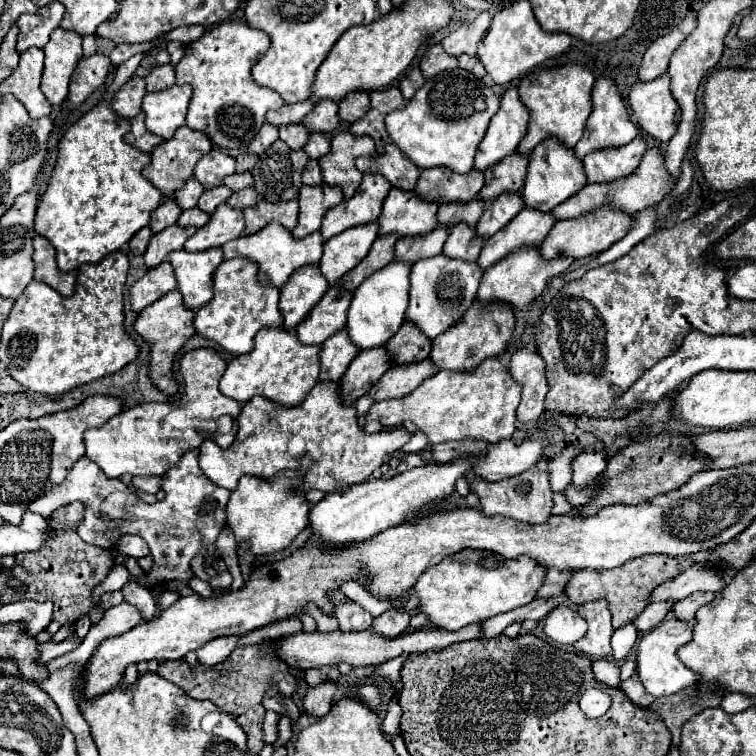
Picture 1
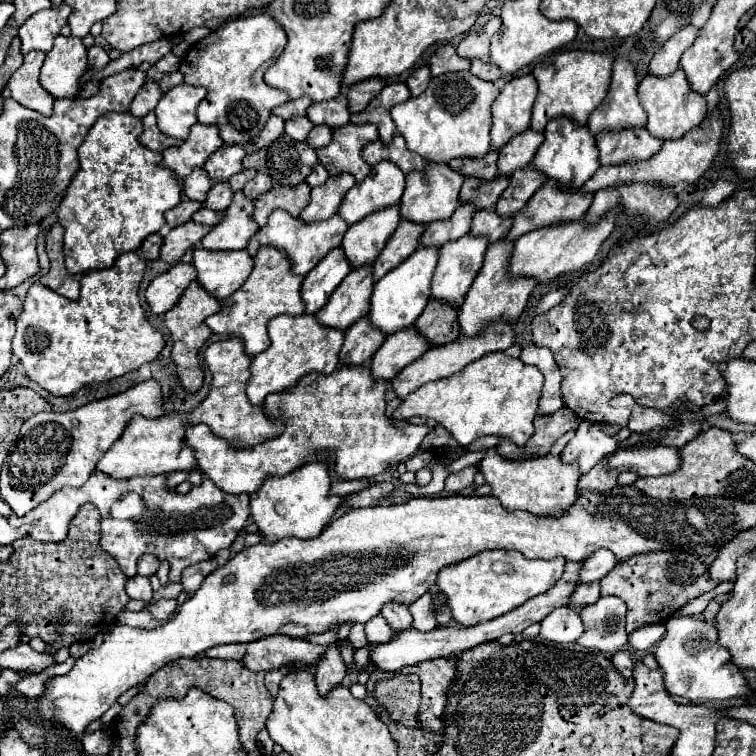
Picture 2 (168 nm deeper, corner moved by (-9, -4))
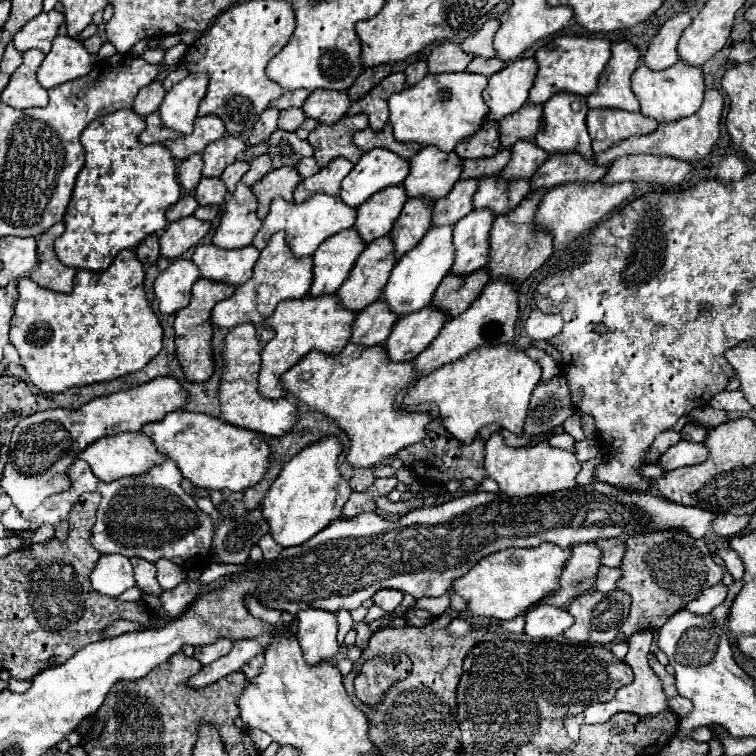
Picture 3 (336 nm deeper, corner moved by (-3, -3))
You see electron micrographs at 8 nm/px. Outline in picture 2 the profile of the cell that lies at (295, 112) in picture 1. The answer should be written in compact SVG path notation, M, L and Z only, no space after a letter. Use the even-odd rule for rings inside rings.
M300 97L300 99L292 99L292 101L286 101L284 105L276 107L272 113L282 117L282 119L290 119L290 117L296 117L296 115L306 115L306 109L310 107L312 99L310 97Z

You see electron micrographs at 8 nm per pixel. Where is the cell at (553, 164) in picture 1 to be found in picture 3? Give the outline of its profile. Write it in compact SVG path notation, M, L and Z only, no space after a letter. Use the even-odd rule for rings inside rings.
M554 94L554 98L550 98L544 104L544 116L542 116L540 130L538 130L536 138L534 138L534 144L540 146L550 156L578 152L584 160L590 160L594 156L594 150L590 146L592 138L590 138L590 134L586 130L586 114L588 114L588 106L586 106L586 98L584 96Z

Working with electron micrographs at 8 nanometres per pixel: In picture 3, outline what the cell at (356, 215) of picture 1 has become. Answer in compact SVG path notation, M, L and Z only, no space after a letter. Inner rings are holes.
M374 148L362 154L360 162L342 182L340 198L342 202L346 202L346 206L358 208L372 194L402 184L406 174L408 174L408 160L384 148Z

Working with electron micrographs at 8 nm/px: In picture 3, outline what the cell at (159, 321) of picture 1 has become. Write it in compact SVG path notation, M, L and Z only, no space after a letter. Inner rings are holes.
M204 278L196 280L196 284L192 286L192 300L186 308L178 310L176 312L176 320L174 320L174 332L176 332L176 338L174 338L174 344L176 344L176 356L180 360L180 366L186 374L188 380L192 380L192 374L194 370L198 372L198 382L204 382L212 376L214 372L214 360L212 360L212 346L210 346L210 340L212 340L212 322L210 322L210 312L212 308L228 298L236 288L234 286L226 286L226 284L220 284L220 282L208 282Z

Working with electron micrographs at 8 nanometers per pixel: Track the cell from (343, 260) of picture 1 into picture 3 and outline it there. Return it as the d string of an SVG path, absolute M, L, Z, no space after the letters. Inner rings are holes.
M400 184L394 188L390 186L390 190L382 190L380 194L374 194L374 198L368 198L362 206L358 206L354 230L358 232L362 242L370 244L376 238L386 236L406 200L406 192Z

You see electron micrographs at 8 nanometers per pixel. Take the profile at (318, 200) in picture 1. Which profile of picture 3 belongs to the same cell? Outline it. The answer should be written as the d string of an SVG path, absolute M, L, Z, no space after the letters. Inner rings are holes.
M336 158L332 160L326 168L322 168L318 174L302 180L294 192L294 200L296 204L304 202L306 198L318 194L318 192L324 192L324 194L330 194L330 196L338 196L340 192L340 182L350 174L350 170L354 168L354 164L346 158Z

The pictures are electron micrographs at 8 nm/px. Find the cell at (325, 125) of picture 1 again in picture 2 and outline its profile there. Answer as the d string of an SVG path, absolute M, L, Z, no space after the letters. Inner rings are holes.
M338 95L338 97L328 99L328 101L312 103L308 107L306 117L314 125L328 125L330 129L336 129L336 127L346 125L350 121L350 111L348 111L346 95Z

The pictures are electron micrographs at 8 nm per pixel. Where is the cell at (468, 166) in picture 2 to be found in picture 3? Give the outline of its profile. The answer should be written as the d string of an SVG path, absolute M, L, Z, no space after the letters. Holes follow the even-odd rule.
M486 120L486 124L482 126L482 130L478 134L474 134L472 138L460 142L454 152L462 158L462 160L468 160L468 158L490 158L498 152L498 122L492 122L492 120Z

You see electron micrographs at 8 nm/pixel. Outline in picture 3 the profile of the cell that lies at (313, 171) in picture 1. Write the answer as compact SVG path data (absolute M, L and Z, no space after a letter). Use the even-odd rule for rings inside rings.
M302 158L302 160L298 162L296 170L298 170L300 178L310 178L310 176L314 176L314 174L320 170L320 166L316 164L314 158Z

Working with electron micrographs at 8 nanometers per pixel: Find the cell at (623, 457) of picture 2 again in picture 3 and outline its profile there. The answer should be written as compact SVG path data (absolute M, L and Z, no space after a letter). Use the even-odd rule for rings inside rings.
M680 440L678 444L670 446L670 450L666 450L666 454L662 454L662 458L656 462L662 470L670 472L674 468L684 468L684 466L692 466L692 464L700 464L708 458L708 450L704 444L696 444L696 442L686 442Z

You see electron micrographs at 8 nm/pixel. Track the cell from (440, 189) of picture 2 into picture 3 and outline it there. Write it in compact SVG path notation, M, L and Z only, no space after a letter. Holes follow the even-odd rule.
M426 146L410 160L410 174L402 186L408 198L426 198L436 202L452 190L460 178L460 170L462 160L454 152Z

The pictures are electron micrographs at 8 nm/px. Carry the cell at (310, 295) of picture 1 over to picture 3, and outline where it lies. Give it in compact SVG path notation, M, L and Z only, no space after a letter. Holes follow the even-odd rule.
M352 228L324 240L312 256L314 280L308 296L318 298L324 294L334 294L348 278L358 254L364 248L366 244L362 244L360 236Z

